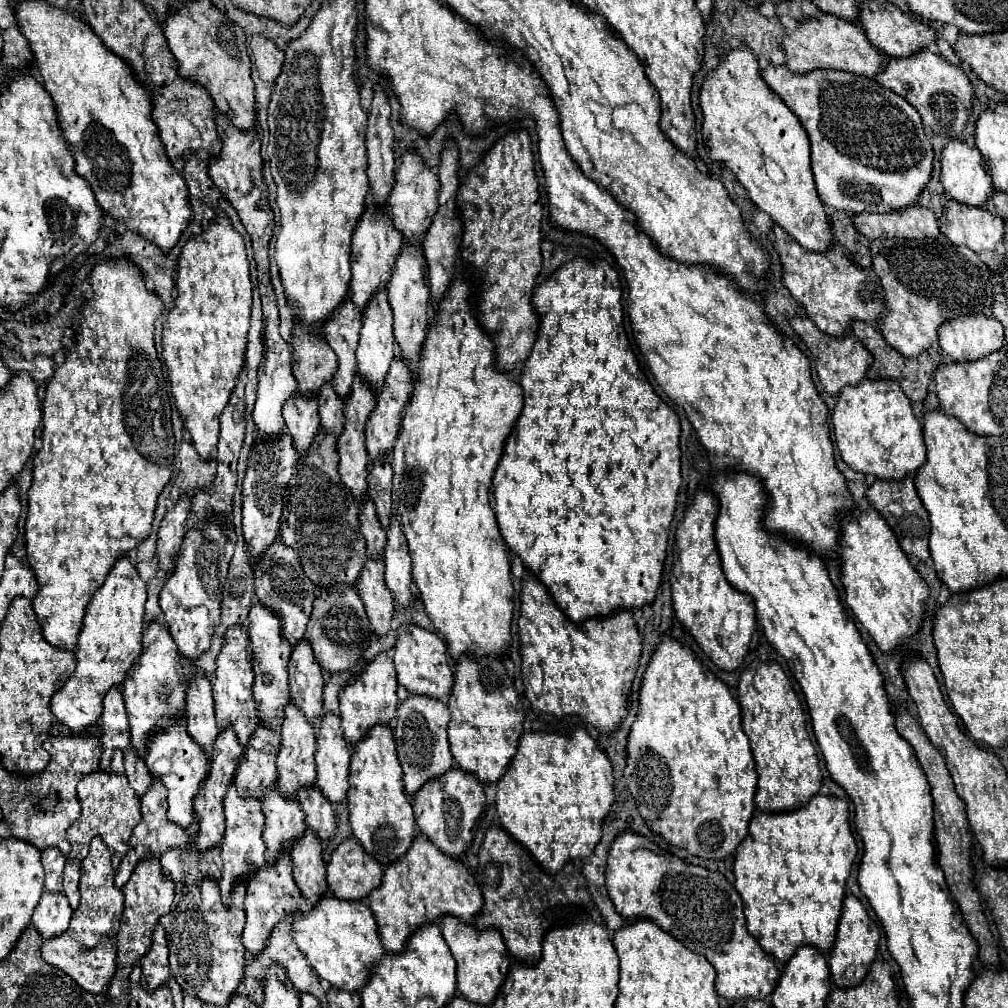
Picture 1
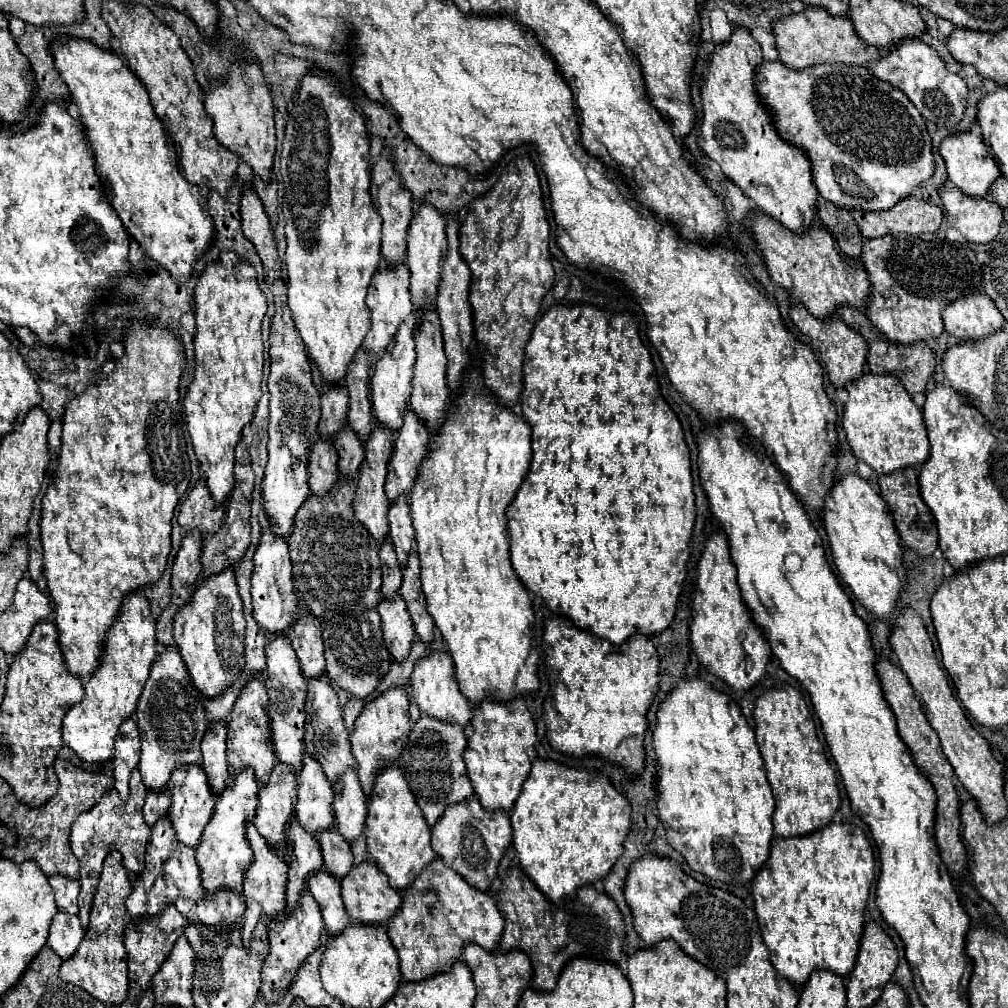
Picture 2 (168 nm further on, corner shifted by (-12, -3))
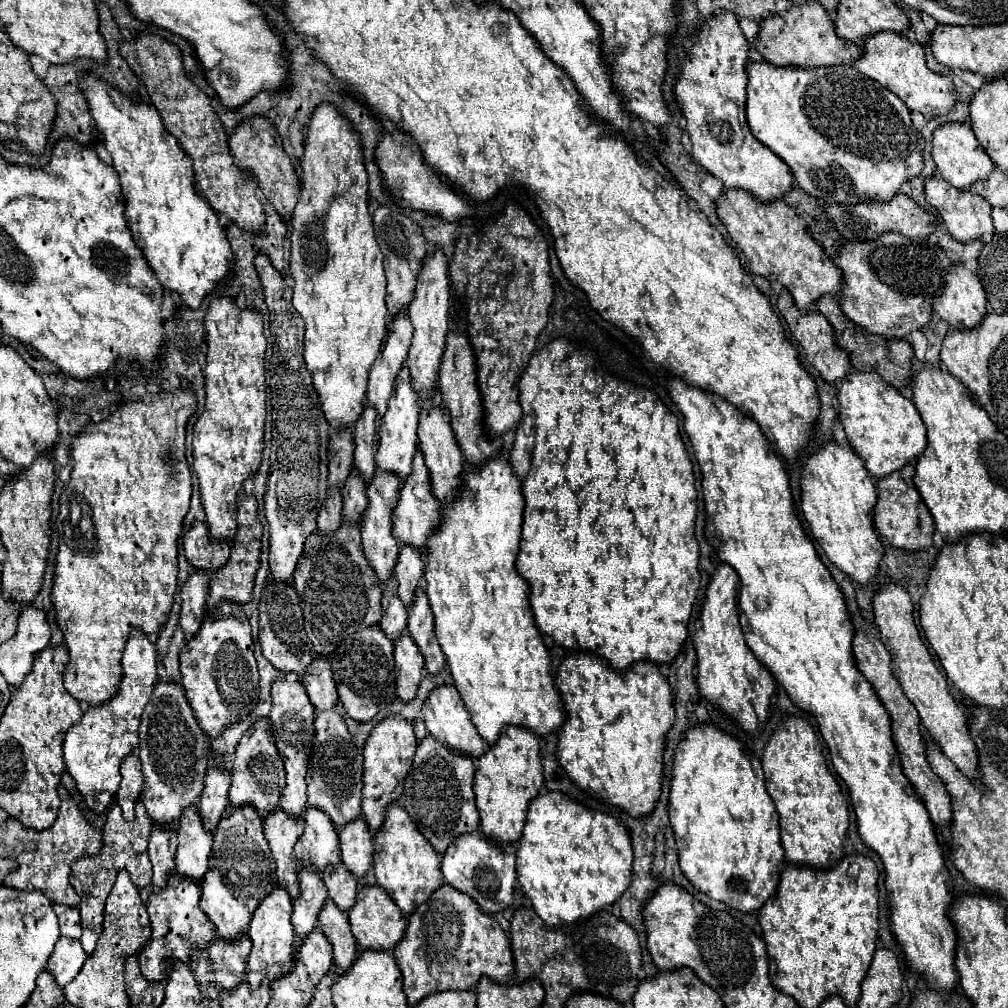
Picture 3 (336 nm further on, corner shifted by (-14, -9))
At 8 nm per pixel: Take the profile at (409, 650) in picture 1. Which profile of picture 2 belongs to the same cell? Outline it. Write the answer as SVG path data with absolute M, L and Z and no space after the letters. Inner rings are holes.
M438 651L432 653L430 657L422 659L420 663L416 663L416 669L412 673L412 695L416 699L418 709L434 719L446 721L446 723L458 723L462 727L468 727L472 721L472 703L460 693L456 679L454 679L454 665L452 665L452 657L446 651Z

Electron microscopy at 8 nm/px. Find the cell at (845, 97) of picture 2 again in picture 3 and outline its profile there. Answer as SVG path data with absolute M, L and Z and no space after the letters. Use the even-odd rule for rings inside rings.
M760 61L760 63L748 63L748 101L746 101L746 113L748 113L748 125L752 129L754 135L758 135L758 139L770 147L780 159L784 159L784 163L788 163L798 187L802 191L806 191L808 195L824 201L824 203L860 203L860 201L876 201L876 203L886 203L888 199L892 199L894 195L900 193L902 183L918 177L922 173L924 167L924 137L920 135L920 131L912 125L910 119L910 109L904 105L904 101L894 95L892 91L888 91L886 87L882 87L880 83L876 83L874 79L864 77L856 67L852 65L836 65L836 67L816 67L816 69L792 69L792 67L776 67L768 61Z

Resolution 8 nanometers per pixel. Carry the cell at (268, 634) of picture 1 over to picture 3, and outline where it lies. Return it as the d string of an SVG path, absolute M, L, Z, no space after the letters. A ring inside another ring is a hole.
M284 673L278 679L272 681L272 709L270 709L270 723L272 723L272 735L274 743L278 747L278 753L284 761L286 769L286 787L280 797L280 805L288 815L302 817L302 811L306 809L306 771L308 771L308 757L312 751L312 719L314 719L314 705L310 703L306 689L302 681L294 673Z

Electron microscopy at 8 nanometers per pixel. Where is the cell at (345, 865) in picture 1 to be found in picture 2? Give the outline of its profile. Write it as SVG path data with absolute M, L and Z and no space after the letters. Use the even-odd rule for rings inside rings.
M360 863L358 867L352 867L352 871L340 881L342 885L342 901L346 905L348 915L352 921L366 923L366 925L380 925L386 923L402 905L402 897L396 889L390 887L388 877L376 869L374 863Z

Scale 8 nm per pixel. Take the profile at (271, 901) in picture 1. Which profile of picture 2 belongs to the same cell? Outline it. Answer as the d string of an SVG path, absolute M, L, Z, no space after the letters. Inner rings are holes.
M306 889L302 893L302 905L292 911L286 921L282 923L276 923L270 927L270 955L262 967L262 999L272 1005L272 1003L278 1003L286 991L290 989L290 983L294 981L296 977L296 971L298 967L306 961L306 957L310 953L314 953L320 945L322 945L322 933L324 933L324 921L322 921L322 915L320 915L320 907L318 903L314 901L314 897L310 895L310 891Z

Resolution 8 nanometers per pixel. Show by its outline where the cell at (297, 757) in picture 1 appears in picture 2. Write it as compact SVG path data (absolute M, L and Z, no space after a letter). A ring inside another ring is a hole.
M304 757L302 773L298 775L298 803L296 821L312 835L332 829L334 825L334 789L324 779L316 759Z

